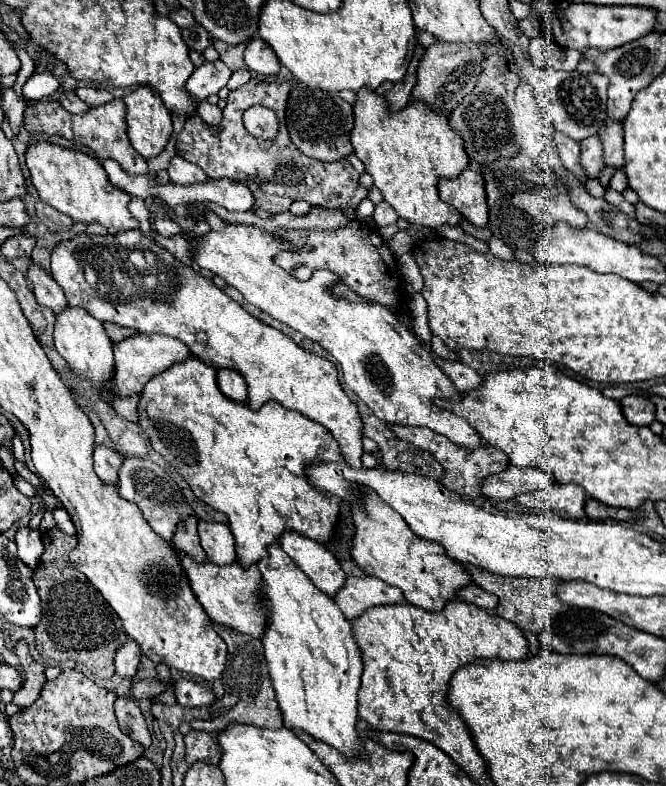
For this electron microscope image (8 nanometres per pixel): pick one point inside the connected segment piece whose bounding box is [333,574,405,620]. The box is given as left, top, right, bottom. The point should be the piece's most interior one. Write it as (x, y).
(360, 592)

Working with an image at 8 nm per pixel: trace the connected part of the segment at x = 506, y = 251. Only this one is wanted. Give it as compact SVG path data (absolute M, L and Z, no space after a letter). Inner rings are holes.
M489 238L487 242L485 242L487 246L489 246L489 252L493 254L493 256L497 256L497 258L501 258L501 260L513 260L513 252L511 252L511 248L507 248L507 244L503 244L503 240L499 240L499 238Z

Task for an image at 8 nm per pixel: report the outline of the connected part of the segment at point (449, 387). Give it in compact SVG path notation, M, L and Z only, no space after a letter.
M231 224L223 232L211 230L201 236L195 250L195 262L237 288L249 304L301 332L305 338L319 342L341 364L345 384L373 410L379 420L387 424L425 426L467 448L483 444L467 420L433 406L433 398L455 400L459 392L435 366L421 342L397 320L389 320L389 310L385 306L351 304L329 296L325 286L331 284L331 272L325 270L317 270L307 282L293 278L271 260L283 248L287 248L287 244L271 232Z

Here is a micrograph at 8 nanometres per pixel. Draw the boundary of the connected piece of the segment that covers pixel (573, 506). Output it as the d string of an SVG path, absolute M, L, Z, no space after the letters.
M555 484L547 490L537 490L531 494L521 494L517 502L529 510L551 510L565 518L583 518L585 506L585 490L577 484Z

